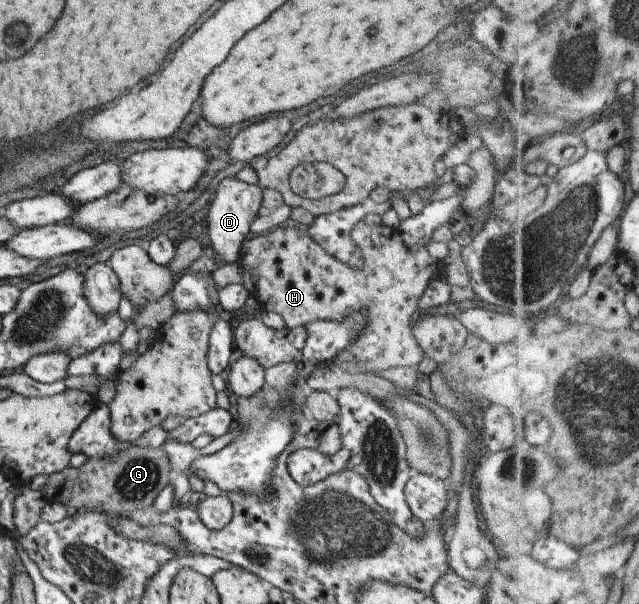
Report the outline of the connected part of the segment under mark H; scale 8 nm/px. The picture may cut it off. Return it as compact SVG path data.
M361 220L355 224L355 227L351 230L351 237L355 240L356 246L360 250L360 254L363 260L362 266L360 268L351 267L349 264L343 263L339 261L334 255L327 253L326 249L323 249L322 245L319 245L313 237L308 236L305 231L297 228L286 228L279 227L275 230L266 234L266 236L251 236L248 243L243 243L243 247L241 247L240 251L240 259L239 263L243 266L243 268L247 268L252 270L252 273L256 277L255 282L255 296L258 300L258 303L262 309L267 310L268 312L277 312L285 321L287 327L294 326L306 326L315 320L333 320L335 322L342 322L349 316L356 314L360 310L364 310L368 312L369 315L369 327L367 327L366 335L351 343L343 349L342 352L338 353L337 357L331 364L340 367L342 370L345 370L349 373L366 373L367 375L375 375L380 372L384 372L385 369L389 369L389 367L417 367L418 363L425 357L424 349L419 345L419 342L415 339L413 335L413 323L411 322L413 319L413 315L416 315L415 312L417 310L418 301L421 297L422 293L425 291L427 284L435 277L441 277L445 275L444 271L444 261L440 261L438 259L433 259L429 252L427 251L426 244L419 244L416 248L410 250L406 249L406 243L402 238L401 232L398 228L390 228L387 226L375 226L368 225L367 223Z

